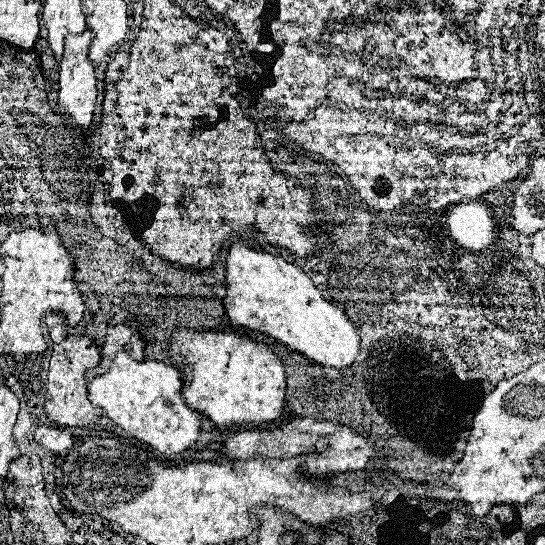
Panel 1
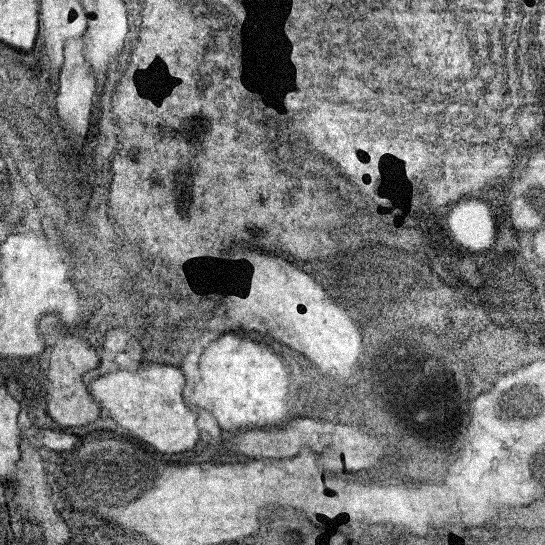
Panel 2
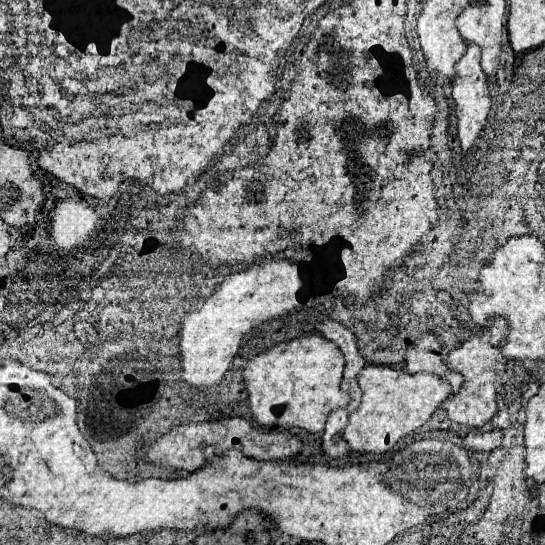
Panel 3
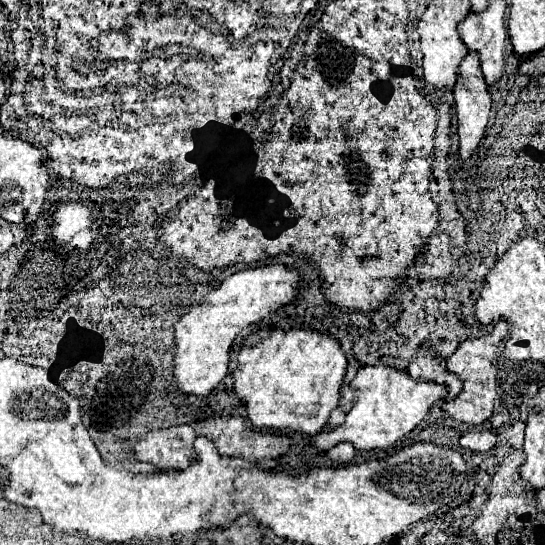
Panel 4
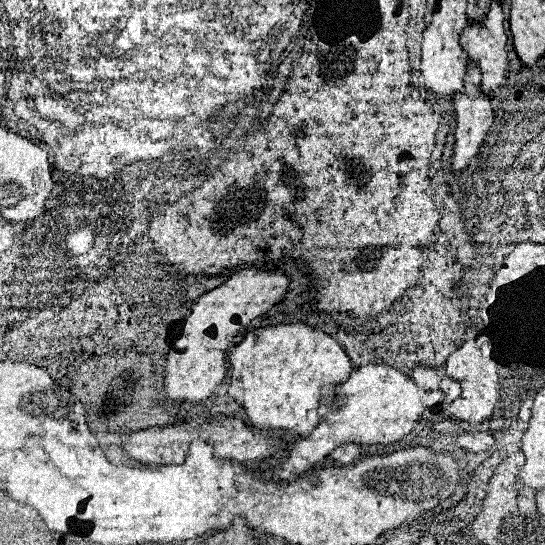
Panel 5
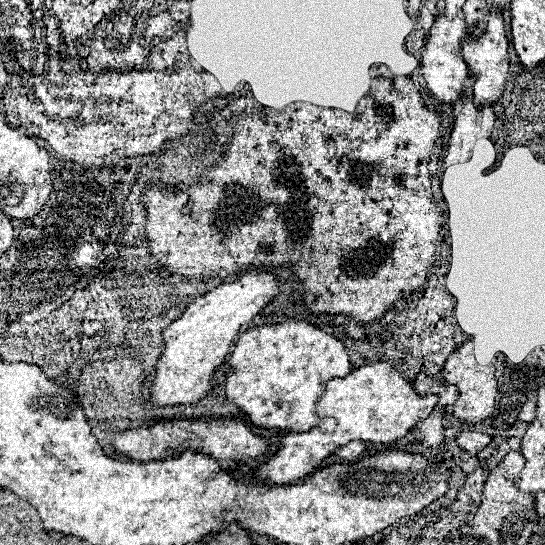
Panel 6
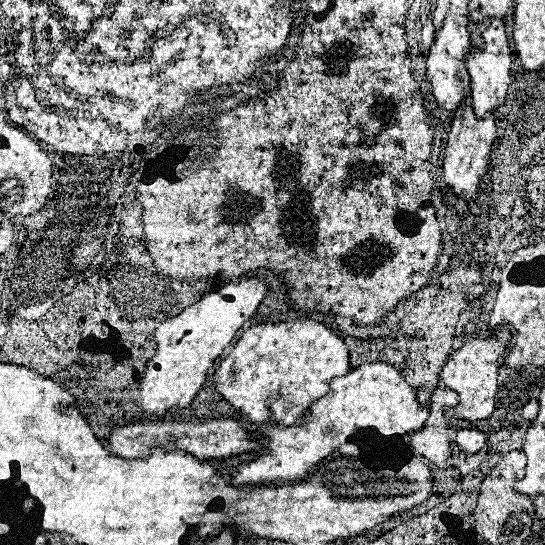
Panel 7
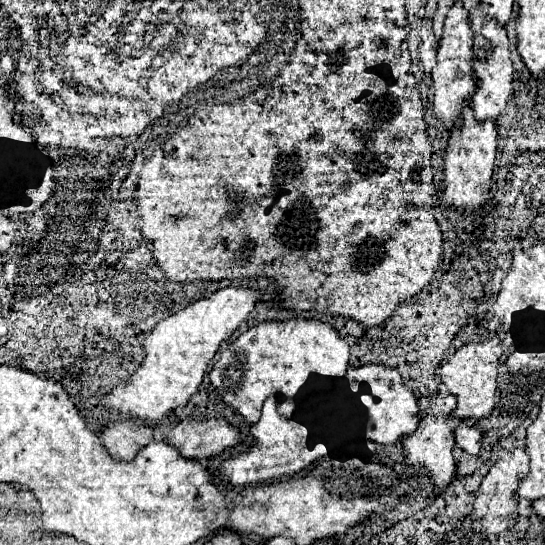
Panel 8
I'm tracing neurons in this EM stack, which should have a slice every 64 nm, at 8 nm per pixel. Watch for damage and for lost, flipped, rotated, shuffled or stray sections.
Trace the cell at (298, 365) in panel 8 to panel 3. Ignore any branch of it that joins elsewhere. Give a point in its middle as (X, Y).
(296, 385)

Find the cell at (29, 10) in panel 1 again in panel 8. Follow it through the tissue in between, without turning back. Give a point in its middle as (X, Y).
(544, 26)

